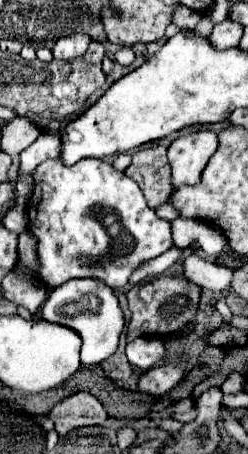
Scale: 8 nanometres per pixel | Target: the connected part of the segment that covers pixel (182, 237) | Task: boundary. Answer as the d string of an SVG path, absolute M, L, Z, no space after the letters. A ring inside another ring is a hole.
M176 218L170 222L170 226L172 226L172 240L180 248L188 248L190 244L196 242L206 252L206 256L214 258L226 246L224 232L220 232L220 228L216 228L208 222Z

